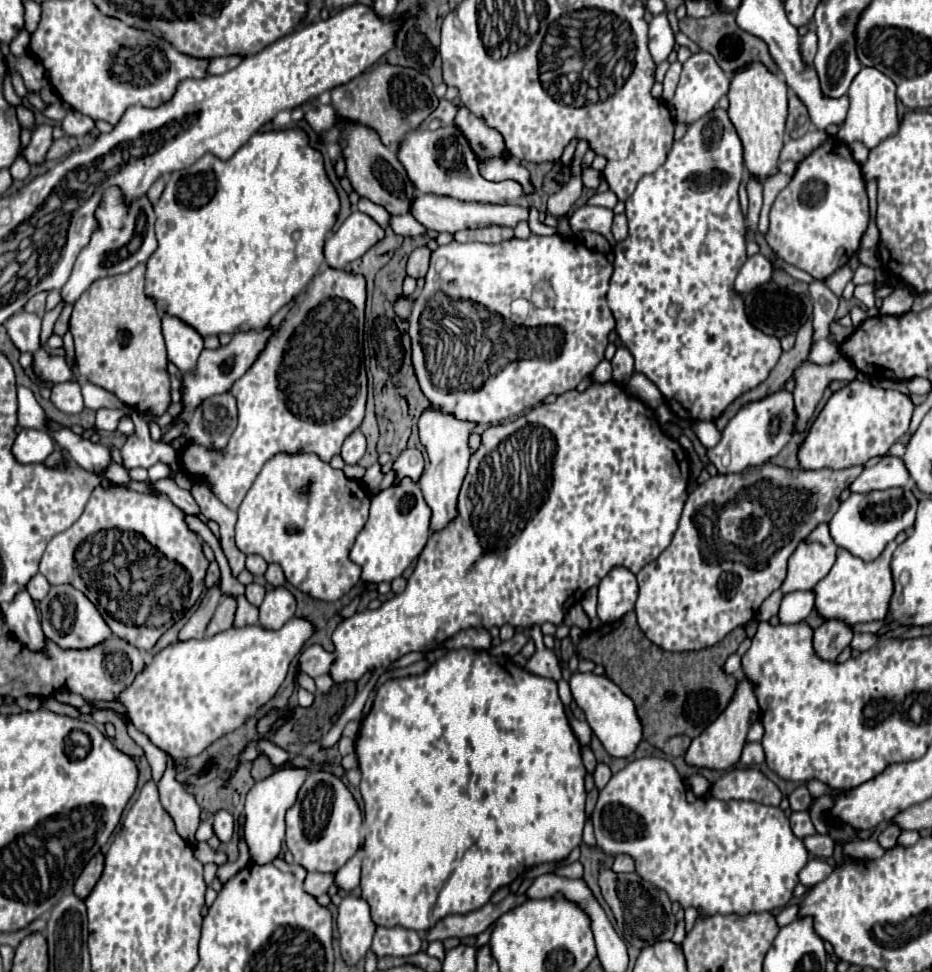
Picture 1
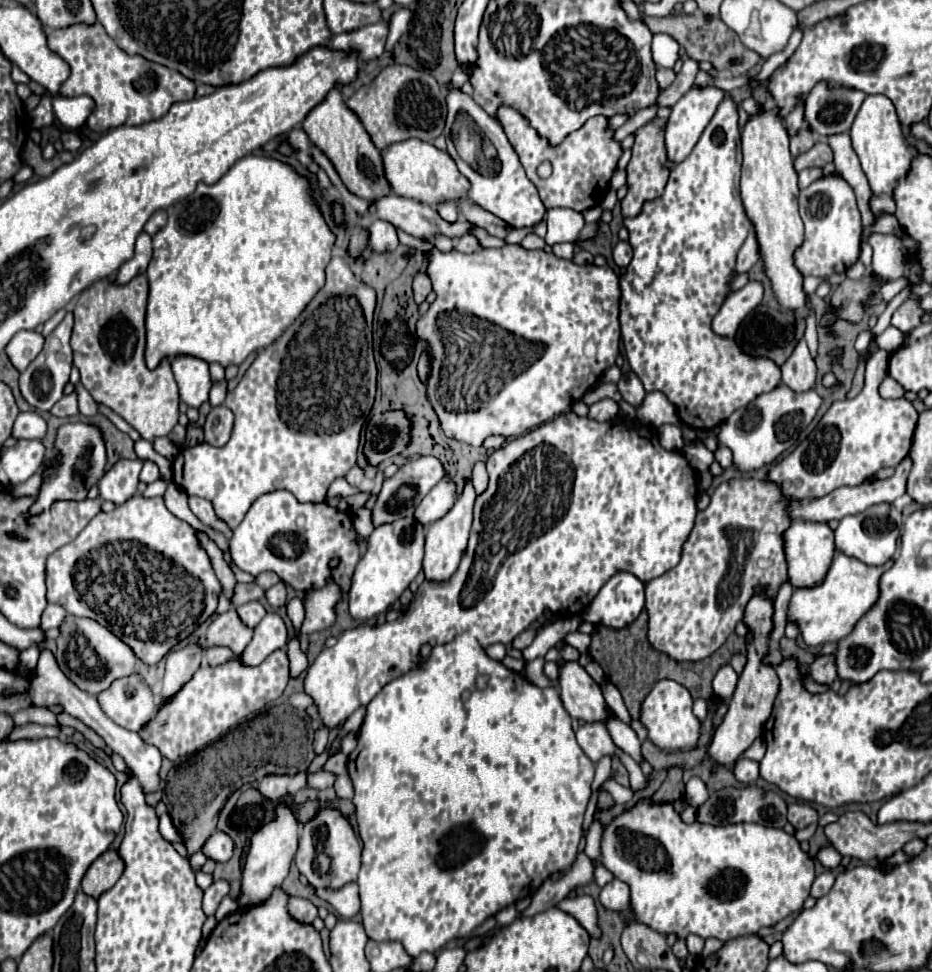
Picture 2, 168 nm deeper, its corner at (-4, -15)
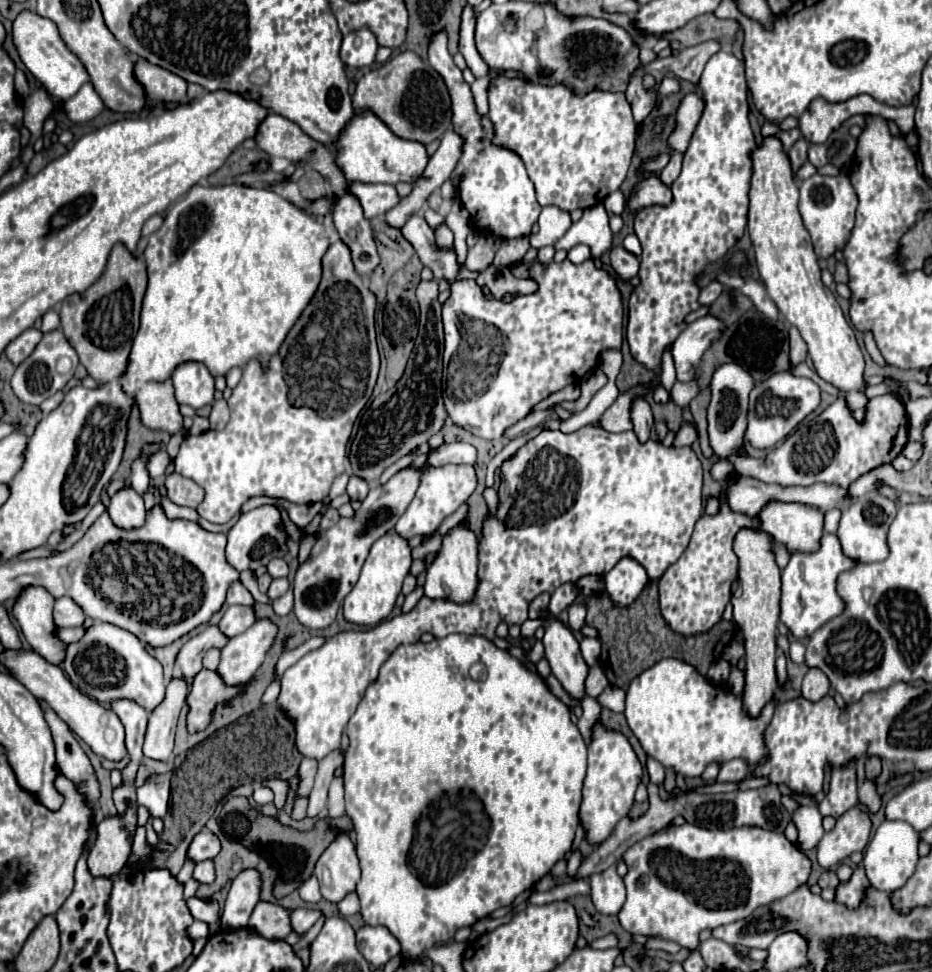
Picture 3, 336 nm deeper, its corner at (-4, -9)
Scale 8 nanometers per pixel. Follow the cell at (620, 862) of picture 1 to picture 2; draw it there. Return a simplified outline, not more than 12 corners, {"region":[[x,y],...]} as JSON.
{"region":[[614,879],[602,887],[606,909],[622,911],[630,901],[630,887]]}

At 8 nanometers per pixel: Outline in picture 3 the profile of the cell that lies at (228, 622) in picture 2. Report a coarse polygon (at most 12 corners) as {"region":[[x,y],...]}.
{"region":[[204,627],[176,655],[174,665],[192,679],[204,653],[222,649],[228,637],[218,627]]}

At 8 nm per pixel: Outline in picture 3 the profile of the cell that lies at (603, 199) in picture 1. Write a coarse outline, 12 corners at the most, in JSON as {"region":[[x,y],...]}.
{"region":[[718,51],[668,207],[644,207],[634,359],[660,373],[696,275],[746,229],[744,63]]}

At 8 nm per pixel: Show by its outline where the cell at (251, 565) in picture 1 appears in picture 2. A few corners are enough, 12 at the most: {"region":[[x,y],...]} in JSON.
{"region":[[266,571],[260,573],[254,581],[266,591],[276,585],[278,575]]}

